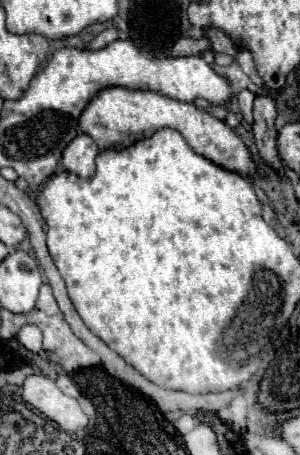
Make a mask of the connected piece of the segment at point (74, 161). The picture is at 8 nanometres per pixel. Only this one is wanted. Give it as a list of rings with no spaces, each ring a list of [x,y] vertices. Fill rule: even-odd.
[[[89,134],[75,136],[63,150],[63,168],[81,176],[91,178],[95,174],[95,156],[99,154],[97,144]]]

